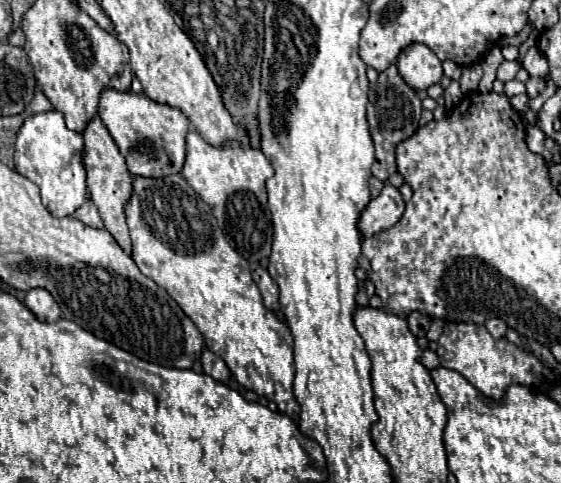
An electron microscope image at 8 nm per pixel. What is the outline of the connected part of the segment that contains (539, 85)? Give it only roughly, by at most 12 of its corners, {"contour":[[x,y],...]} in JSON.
{"contour":[[529,78],[527,96],[537,98],[545,88],[543,78]]}

